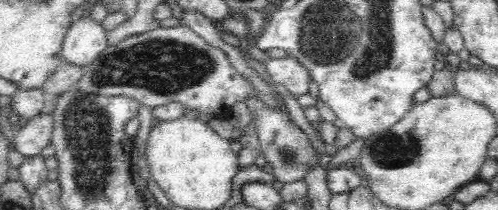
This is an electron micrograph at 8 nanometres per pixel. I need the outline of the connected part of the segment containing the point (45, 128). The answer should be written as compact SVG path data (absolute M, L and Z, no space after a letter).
M53 112L42 113L29 120L17 130L16 150L26 157L40 155L40 151L51 145L54 136Z

